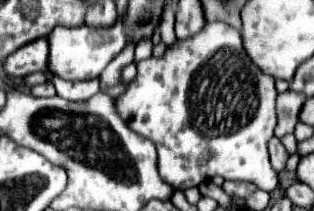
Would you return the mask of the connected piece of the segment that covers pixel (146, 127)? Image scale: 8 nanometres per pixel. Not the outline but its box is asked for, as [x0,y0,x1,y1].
[116,23,278,193]

